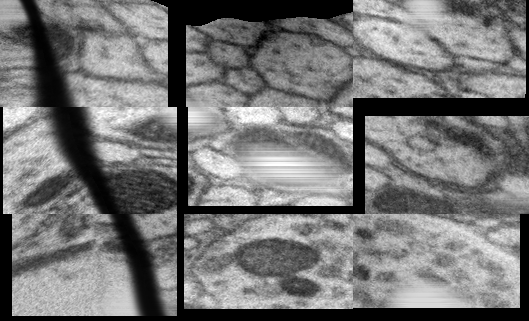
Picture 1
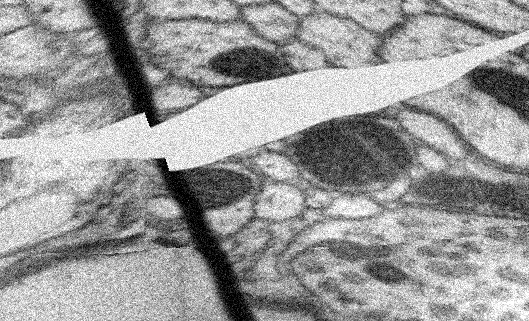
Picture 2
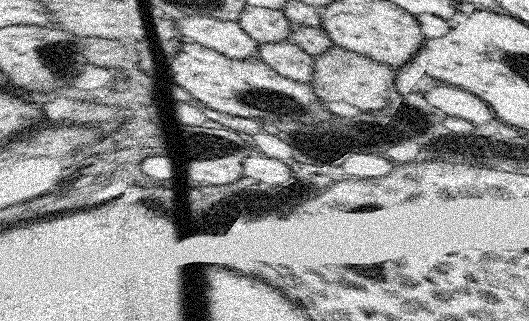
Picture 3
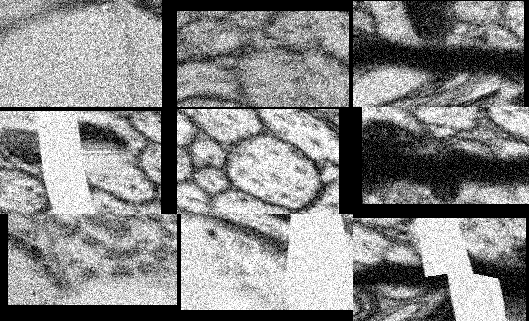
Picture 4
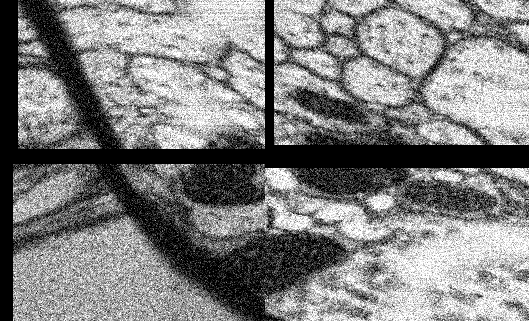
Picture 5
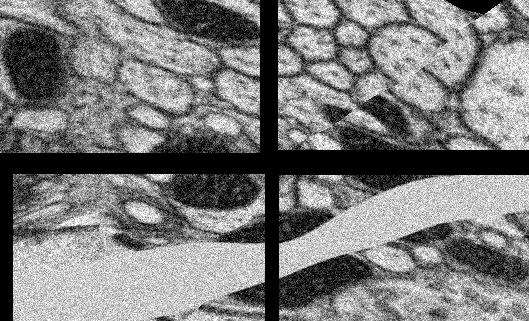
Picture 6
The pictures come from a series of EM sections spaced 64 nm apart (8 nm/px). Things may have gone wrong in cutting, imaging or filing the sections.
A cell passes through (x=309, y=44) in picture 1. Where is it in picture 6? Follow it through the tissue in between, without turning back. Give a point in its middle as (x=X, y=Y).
(x=407, y=53)

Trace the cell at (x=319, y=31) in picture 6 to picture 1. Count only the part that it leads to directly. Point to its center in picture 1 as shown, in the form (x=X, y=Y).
(x=190, y=69)

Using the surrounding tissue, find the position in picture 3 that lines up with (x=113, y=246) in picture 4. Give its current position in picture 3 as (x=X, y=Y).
(x=386, y=305)

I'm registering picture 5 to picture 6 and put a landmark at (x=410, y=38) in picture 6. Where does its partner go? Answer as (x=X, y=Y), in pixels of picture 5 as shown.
(x=404, y=27)

